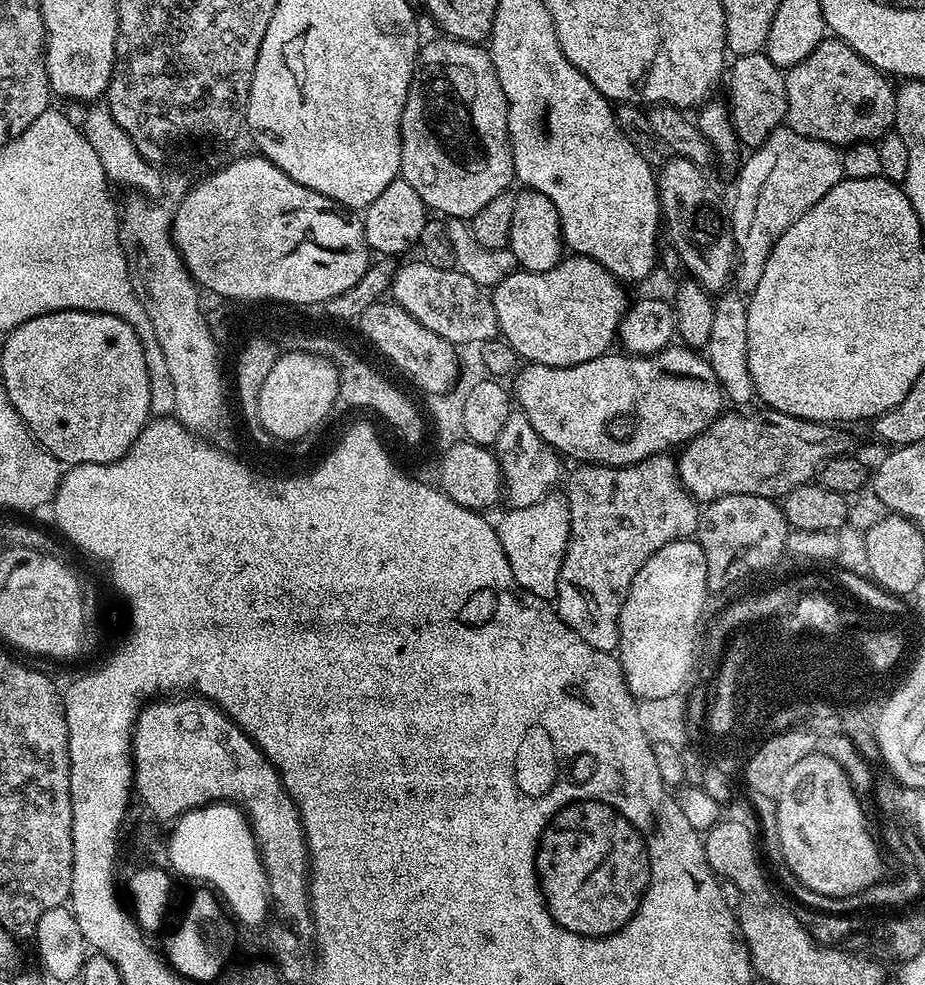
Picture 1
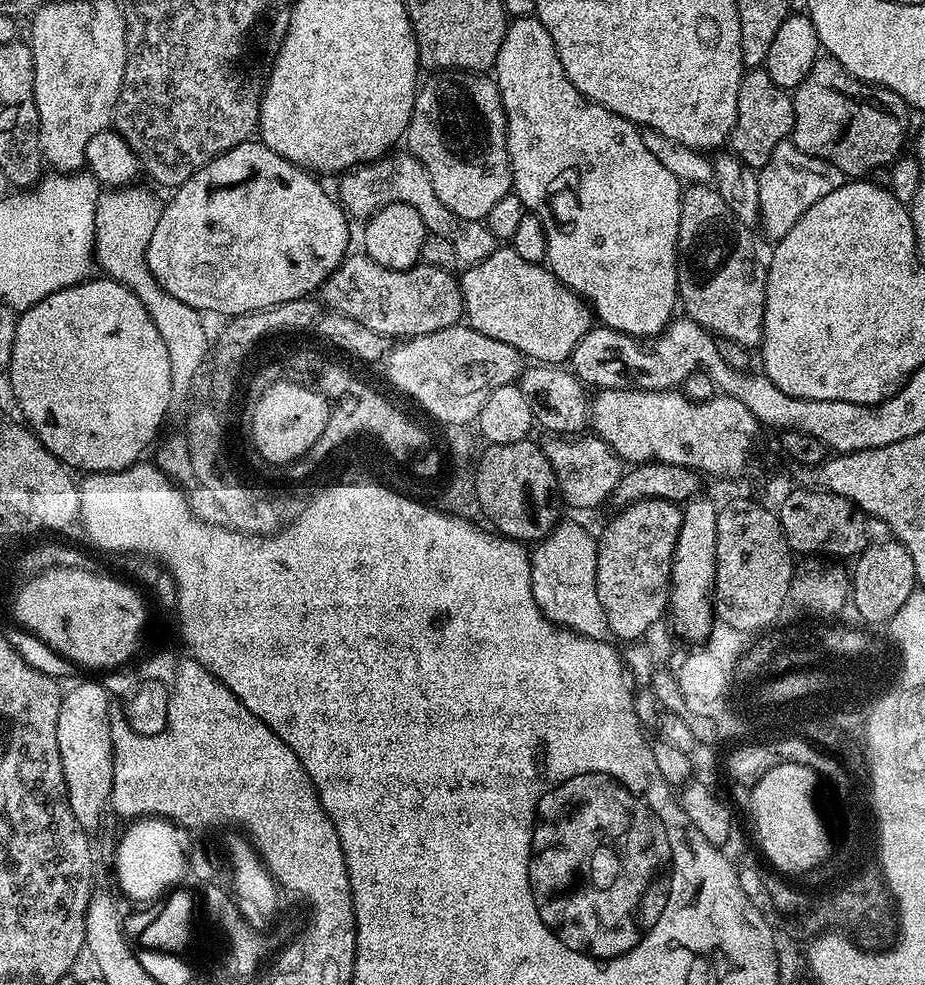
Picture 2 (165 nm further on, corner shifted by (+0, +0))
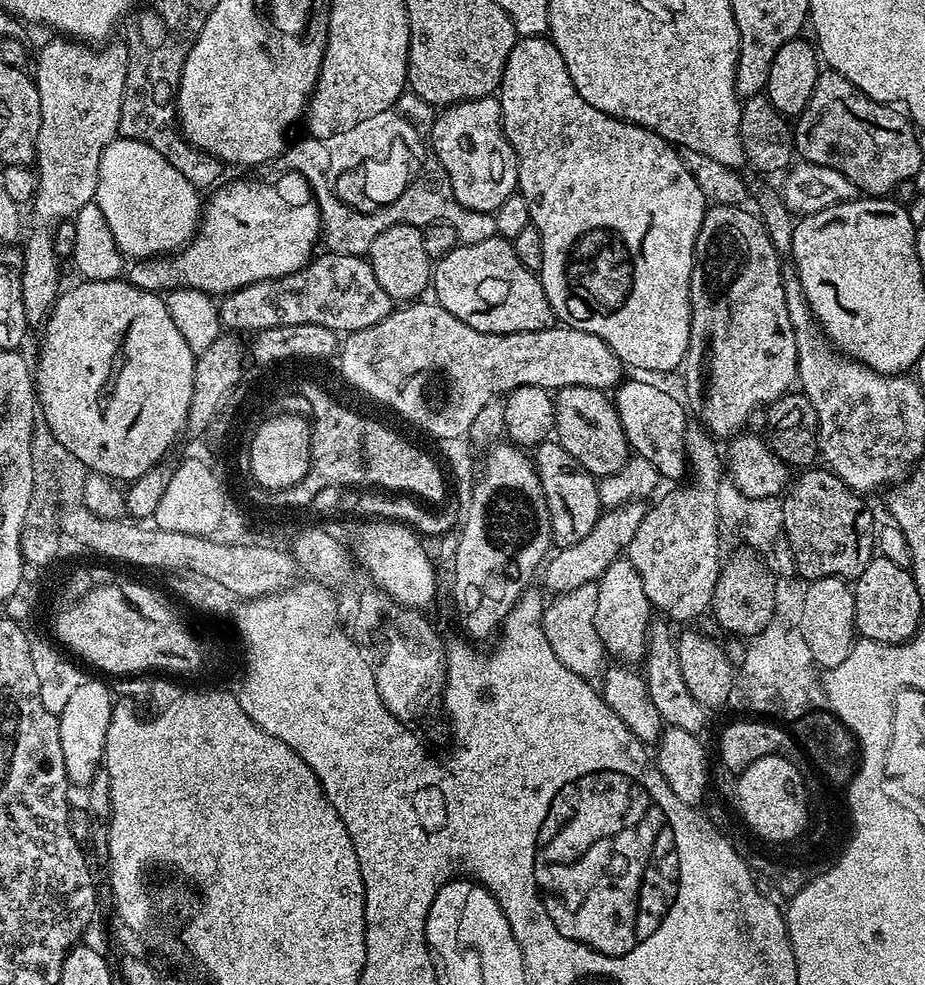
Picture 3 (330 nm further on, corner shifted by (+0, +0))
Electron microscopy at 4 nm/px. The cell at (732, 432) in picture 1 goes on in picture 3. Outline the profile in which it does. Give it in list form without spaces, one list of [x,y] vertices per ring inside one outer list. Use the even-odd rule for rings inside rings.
[[[628,500],[616,508],[601,511],[598,522],[594,522],[594,530],[590,530],[590,534],[586,534],[586,538],[582,538],[582,542],[561,547],[560,553],[556,557],[553,555],[543,565],[544,584],[549,588],[549,593],[563,594],[583,584],[599,581],[600,575],[613,562],[621,559],[622,553],[634,538],[634,530],[638,530],[638,526],[642,526],[645,511],[644,500]]]

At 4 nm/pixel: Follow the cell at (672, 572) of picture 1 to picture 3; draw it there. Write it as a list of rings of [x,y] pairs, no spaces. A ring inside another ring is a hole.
[[[627,380],[615,389],[614,405],[629,449],[635,455],[646,458],[646,462],[659,470],[661,477],[678,479],[683,472],[685,475],[690,464],[690,452],[686,447],[686,433],[690,425],[685,405],[656,384],[647,384],[644,380]]]

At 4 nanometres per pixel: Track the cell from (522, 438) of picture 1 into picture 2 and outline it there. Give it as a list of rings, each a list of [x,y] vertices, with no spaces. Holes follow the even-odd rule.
[[[595,434],[582,438],[548,438],[542,447],[556,475],[558,495],[572,508],[596,508],[611,497],[622,475],[622,461],[609,444]]]

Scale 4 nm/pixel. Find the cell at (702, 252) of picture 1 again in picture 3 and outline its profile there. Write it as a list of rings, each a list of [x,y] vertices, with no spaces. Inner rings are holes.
[[[717,204],[705,211],[698,230],[690,278],[692,321],[688,354],[682,365],[683,399],[687,411],[700,419],[699,427],[716,438],[735,437],[760,407],[761,411],[797,383],[794,329],[790,326],[783,294],[785,273],[780,270],[782,260],[776,255],[759,215],[748,213],[746,209],[744,206]]]

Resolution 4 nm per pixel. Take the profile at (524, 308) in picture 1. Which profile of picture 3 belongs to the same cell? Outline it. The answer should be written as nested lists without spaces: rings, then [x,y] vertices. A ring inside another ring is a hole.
[[[502,236],[486,238],[486,242],[477,244],[460,244],[450,250],[450,254],[435,261],[430,288],[433,293],[436,291],[435,303],[479,332],[537,332],[554,324],[552,307],[542,290],[539,275],[518,262],[512,241]]]

